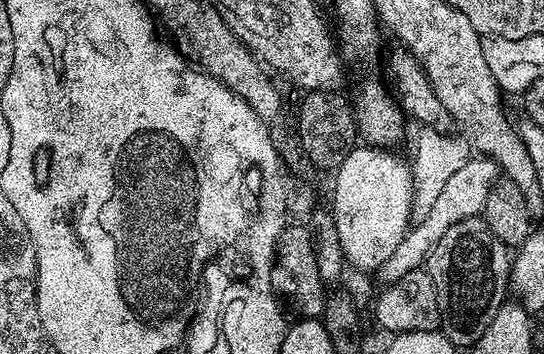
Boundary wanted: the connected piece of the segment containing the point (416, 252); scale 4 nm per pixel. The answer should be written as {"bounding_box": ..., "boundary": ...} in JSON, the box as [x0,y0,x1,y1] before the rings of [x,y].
{"bounding_box":[379,156,498,283],"boundary":[[[483,156],[469,157],[468,162],[462,164],[462,168],[458,168],[458,172],[450,176],[450,180],[446,180],[442,192],[438,192],[438,200],[434,200],[430,212],[426,212],[426,220],[415,223],[406,232],[406,236],[402,236],[402,244],[398,244],[390,260],[380,266],[379,277],[384,277],[385,283],[397,282],[406,272],[421,269],[428,261],[429,252],[438,244],[438,240],[442,240],[442,236],[446,236],[450,228],[454,228],[454,224],[476,220],[483,215],[486,196],[490,196],[492,186],[497,181],[498,167],[494,159]]]}

